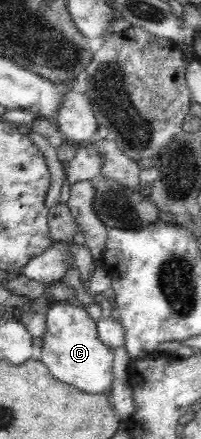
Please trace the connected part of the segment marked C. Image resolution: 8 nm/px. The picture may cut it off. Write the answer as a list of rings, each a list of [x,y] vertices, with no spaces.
[[[52,302],[46,306],[44,313],[45,331],[37,359],[57,381],[75,386],[86,394],[110,394],[114,384],[114,349],[98,340],[95,322],[88,317],[84,303],[74,306]]]

